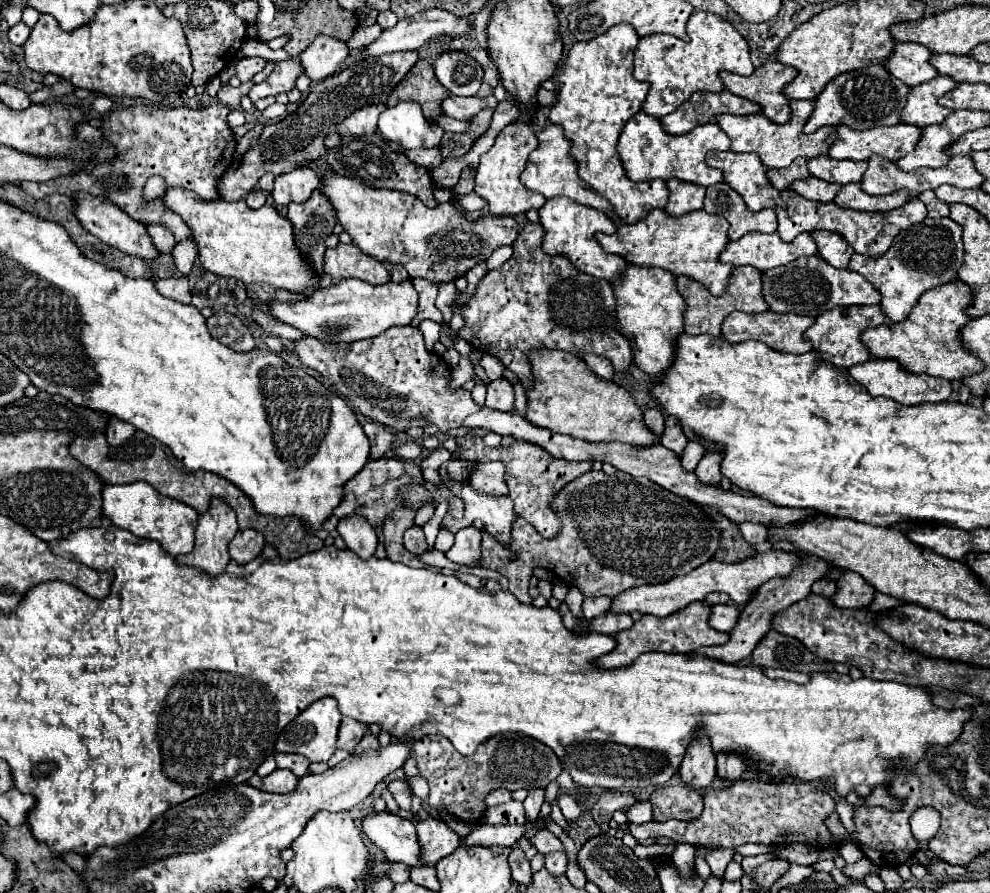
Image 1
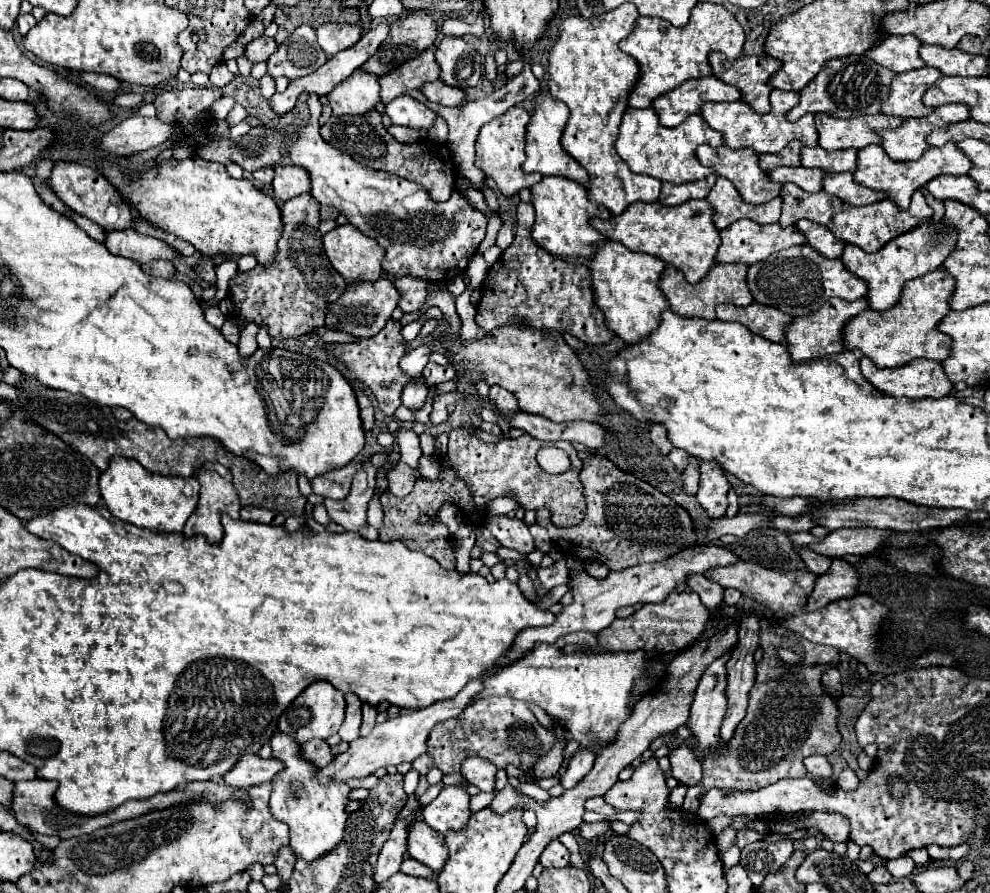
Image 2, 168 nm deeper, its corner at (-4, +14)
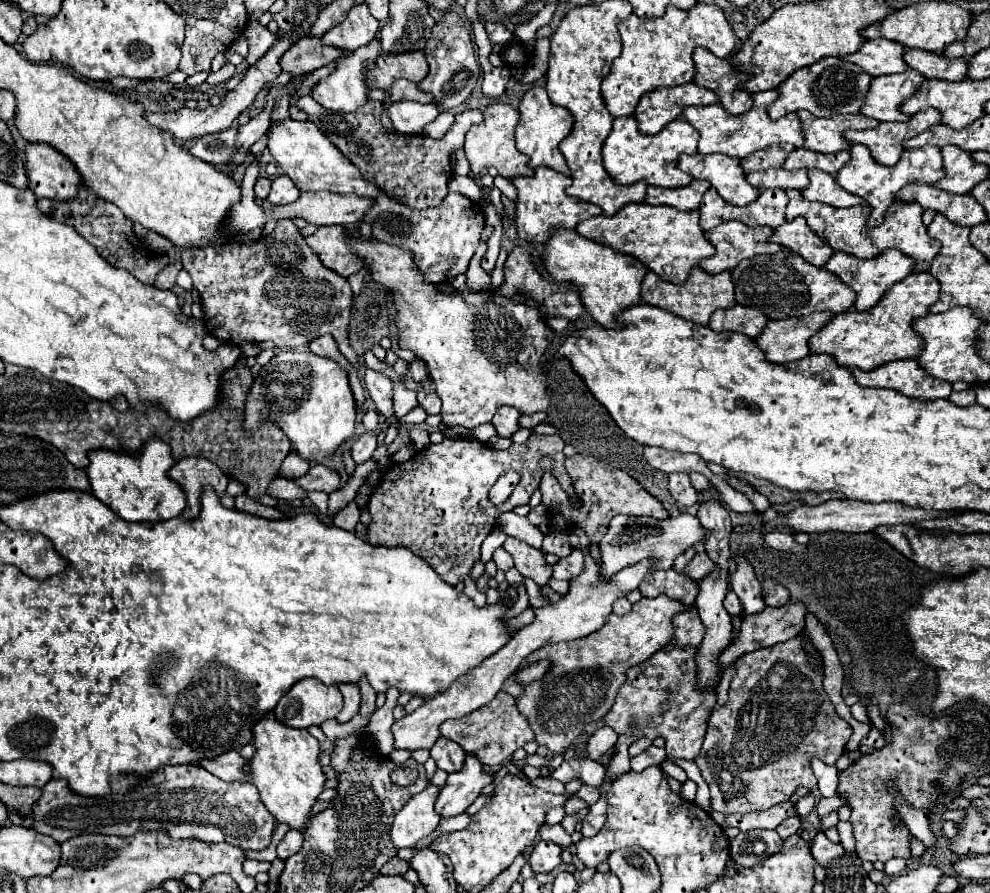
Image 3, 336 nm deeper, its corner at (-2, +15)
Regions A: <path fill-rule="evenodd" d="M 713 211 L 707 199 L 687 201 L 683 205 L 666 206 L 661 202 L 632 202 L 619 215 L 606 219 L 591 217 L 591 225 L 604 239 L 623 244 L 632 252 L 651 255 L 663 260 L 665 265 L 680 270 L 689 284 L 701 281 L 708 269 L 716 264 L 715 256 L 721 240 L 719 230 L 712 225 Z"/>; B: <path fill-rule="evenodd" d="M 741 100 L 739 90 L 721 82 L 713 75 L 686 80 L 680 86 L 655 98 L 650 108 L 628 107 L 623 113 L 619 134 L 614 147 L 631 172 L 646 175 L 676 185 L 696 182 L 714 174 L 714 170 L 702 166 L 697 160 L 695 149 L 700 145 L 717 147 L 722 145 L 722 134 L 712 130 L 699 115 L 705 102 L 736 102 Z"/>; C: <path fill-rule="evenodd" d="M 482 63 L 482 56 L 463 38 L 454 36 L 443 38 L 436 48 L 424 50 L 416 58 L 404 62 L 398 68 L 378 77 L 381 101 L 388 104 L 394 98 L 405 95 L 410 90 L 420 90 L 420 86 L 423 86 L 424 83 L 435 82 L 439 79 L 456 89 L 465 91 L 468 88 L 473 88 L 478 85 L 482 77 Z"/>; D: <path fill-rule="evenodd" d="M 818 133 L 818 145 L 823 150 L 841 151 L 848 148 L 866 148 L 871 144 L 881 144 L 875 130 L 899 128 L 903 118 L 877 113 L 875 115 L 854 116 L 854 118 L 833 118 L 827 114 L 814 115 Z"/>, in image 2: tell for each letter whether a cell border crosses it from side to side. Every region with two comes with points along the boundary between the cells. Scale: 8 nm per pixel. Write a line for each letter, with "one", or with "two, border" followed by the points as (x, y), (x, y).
A: one
B: two, border (650, 106), (658, 120), (663, 125), (669, 127), (677, 125), (691, 113), (698, 113)
C: two, border (433, 48), (434, 59), (440, 69), (440, 78)
D: one

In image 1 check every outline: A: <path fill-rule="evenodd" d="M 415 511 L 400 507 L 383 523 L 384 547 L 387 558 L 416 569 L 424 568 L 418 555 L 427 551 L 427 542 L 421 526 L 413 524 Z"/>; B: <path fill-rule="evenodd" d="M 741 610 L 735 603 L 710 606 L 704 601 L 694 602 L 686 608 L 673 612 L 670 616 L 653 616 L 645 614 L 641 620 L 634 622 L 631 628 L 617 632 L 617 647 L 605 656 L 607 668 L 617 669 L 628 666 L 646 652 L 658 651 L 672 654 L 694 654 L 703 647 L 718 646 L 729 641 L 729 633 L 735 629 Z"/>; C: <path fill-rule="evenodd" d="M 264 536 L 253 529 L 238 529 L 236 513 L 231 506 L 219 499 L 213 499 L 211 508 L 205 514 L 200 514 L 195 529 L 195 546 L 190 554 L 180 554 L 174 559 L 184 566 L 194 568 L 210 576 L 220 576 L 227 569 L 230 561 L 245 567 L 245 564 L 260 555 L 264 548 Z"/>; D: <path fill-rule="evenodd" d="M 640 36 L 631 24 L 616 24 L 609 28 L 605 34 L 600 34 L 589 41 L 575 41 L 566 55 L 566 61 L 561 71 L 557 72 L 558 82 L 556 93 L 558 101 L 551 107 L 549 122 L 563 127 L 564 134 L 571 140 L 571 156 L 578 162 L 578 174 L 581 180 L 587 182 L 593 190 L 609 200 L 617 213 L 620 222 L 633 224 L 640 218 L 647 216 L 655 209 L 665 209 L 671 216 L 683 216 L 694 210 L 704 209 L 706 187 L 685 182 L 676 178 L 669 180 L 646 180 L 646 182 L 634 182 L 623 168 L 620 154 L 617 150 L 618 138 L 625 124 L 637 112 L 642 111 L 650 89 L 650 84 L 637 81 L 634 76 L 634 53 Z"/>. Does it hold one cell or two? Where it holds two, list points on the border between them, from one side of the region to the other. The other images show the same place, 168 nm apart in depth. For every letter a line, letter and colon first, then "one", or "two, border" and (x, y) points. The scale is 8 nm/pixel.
A: two, border (412, 523), (403, 533), (401, 539), (403, 546), (417, 555)
B: two, border (712, 606), (709, 624), (717, 630), (728, 633)
C: two, border (238, 529), (228, 543), (228, 554), (232, 560)
D: two, border (666, 180), (669, 194), (665, 208)

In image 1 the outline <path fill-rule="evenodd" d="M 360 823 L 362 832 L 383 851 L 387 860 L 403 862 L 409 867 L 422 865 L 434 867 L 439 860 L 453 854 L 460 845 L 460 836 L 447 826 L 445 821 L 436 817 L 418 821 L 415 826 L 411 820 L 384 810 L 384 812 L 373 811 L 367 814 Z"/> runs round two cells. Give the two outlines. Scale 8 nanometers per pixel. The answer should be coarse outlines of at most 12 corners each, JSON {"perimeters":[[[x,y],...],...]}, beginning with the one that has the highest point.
{"perimeters":[[[384,810],[362,832],[387,860],[422,866],[416,826]],[[436,817],[417,822],[420,863],[453,854],[460,836]]]}

